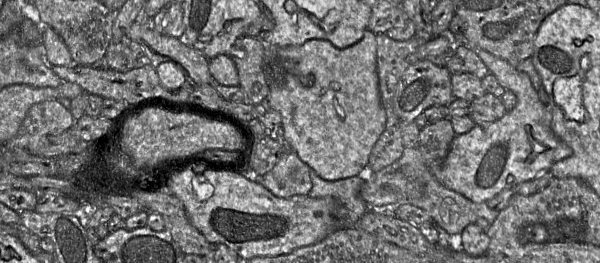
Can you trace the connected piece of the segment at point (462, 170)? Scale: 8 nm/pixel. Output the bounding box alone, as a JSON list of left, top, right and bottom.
[429,47,573,203]

